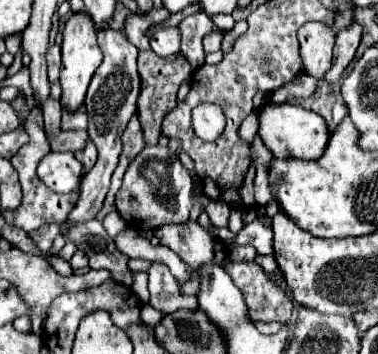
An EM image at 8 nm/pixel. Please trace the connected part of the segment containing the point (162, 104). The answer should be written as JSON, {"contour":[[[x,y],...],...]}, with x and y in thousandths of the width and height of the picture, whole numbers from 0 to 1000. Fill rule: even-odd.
{"contour":[[[368,147],[368,215],[373,215],[373,266],[362,282],[373,373],[389,412],[410,412],[421,395],[421,356],[442,311],[468,299],[468,254],[489,220],[500,220],[511,192],[484,158],[442,158],[426,164],[410,147]]]}

